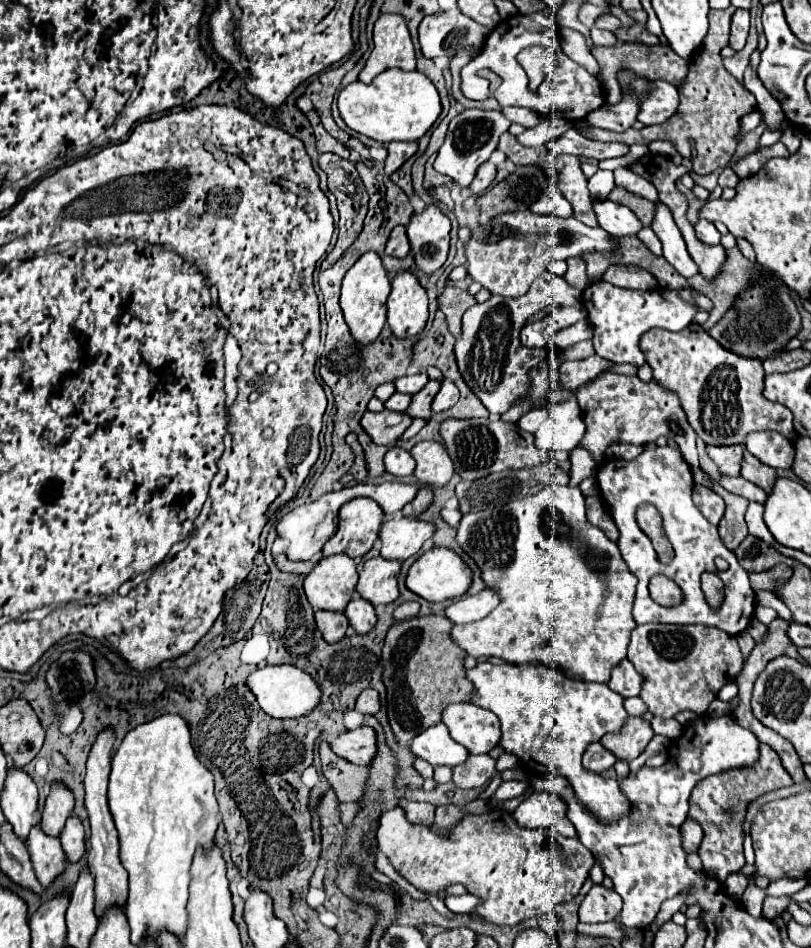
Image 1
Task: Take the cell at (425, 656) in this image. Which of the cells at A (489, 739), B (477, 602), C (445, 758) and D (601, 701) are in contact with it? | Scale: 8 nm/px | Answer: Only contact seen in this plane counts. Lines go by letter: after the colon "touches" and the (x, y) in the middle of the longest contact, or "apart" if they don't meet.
A: touches (451, 704)
B: touches (449, 618)
C: touches (424, 730)
D: touches (472, 684)

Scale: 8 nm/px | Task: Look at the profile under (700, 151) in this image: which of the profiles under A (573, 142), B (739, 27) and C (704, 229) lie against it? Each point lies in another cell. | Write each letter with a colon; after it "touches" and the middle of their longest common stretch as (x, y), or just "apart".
A: touches (605, 141)
B: touches (729, 26)
C: apart

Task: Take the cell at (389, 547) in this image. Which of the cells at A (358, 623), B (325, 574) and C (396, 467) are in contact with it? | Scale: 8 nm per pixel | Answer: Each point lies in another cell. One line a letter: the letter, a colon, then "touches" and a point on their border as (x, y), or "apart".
A: apart
B: apart
C: apart

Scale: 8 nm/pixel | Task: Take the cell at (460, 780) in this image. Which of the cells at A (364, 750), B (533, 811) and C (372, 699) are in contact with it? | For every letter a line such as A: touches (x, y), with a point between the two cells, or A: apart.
A: apart
B: apart
C: apart

